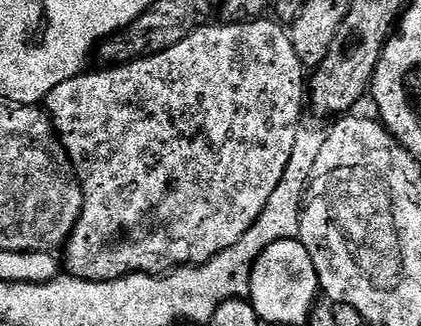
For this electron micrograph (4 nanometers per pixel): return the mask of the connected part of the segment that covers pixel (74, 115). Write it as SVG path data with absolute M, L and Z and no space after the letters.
M242 20L229 22L225 26L200 26L187 36L187 40L179 40L179 44L163 52L136 58L133 62L119 66L97 68L94 74L82 72L59 84L59 88L46 96L44 109L53 122L53 129L57 131L63 148L73 161L73 171L77 173L85 197L79 220L63 243L64 273L68 277L106 282L132 273L168 274L178 266L192 266L213 258L235 244L235 240L239 240L239 236L243 236L243 232L247 232L247 228L251 228L251 224L259 220L259 216L267 208L267 200L271 200L271 192L279 188L279 180L283 180L283 172L287 172L287 164L291 160L291 152L295 148L295 140L302 125L301 105L304 107L307 102L307 67L295 52L289 30L277 20L261 21L265 20Z

